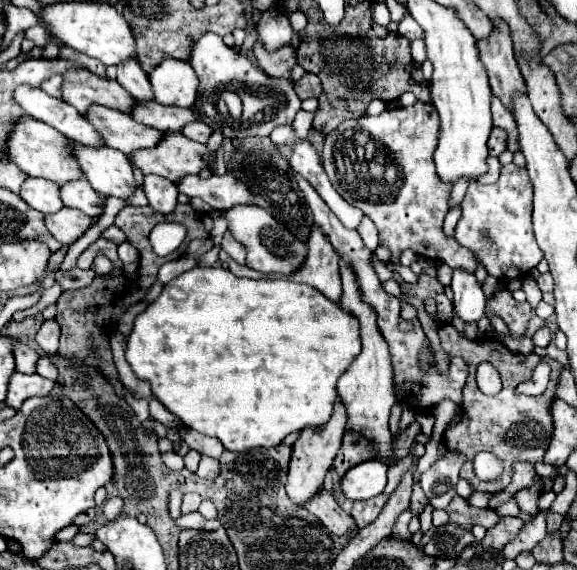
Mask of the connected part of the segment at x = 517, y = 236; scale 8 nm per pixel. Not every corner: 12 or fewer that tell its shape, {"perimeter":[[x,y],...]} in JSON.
{"perimeter":[[503,165],[469,183],[455,239],[491,277],[523,279],[543,259],[533,183]]}

